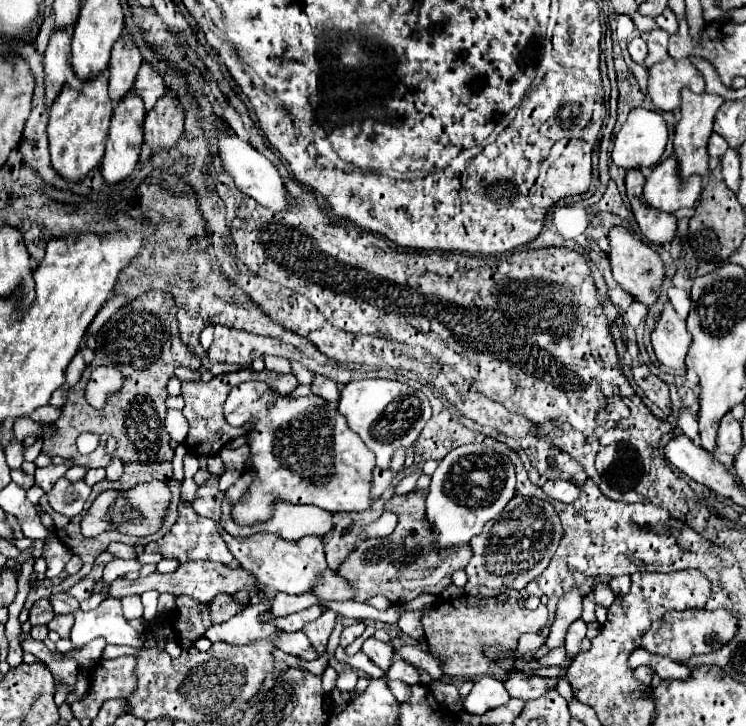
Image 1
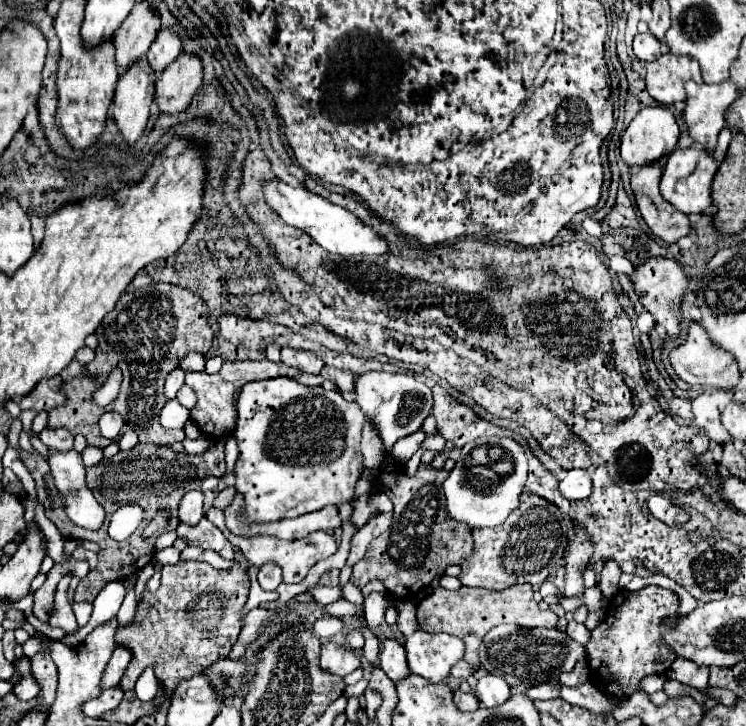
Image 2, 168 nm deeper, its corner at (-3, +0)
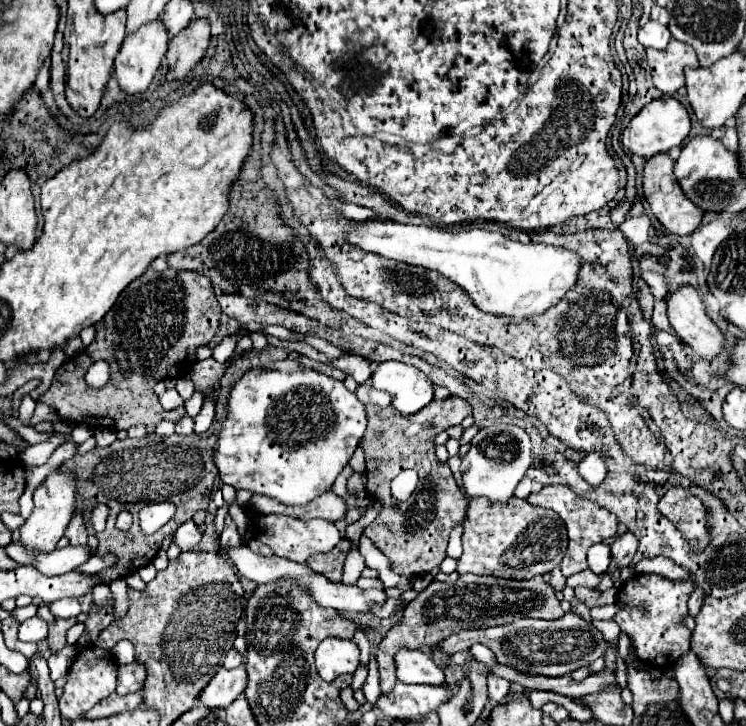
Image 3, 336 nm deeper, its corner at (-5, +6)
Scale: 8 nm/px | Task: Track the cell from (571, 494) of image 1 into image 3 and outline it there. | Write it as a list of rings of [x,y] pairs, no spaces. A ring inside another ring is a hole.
[[[589,453],[587,457],[583,457],[579,463],[577,463],[577,469],[579,469],[579,475],[589,483],[589,485],[599,485],[605,475],[607,475],[607,467],[603,463],[603,459],[597,455],[597,453]]]

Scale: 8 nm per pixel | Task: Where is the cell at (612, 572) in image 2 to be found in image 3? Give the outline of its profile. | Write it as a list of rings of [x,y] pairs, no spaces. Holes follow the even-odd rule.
[[[629,531],[619,535],[611,545],[611,555],[613,555],[613,561],[617,563],[617,569],[629,567],[635,551],[637,551],[637,539]]]

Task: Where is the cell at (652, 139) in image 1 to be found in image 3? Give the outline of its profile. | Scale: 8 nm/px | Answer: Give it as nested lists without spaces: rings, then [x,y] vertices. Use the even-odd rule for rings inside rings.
[[[663,97],[663,99],[655,99],[649,105],[645,105],[629,121],[629,125],[625,127],[625,131],[621,133],[621,139],[623,139],[623,145],[631,153],[649,159],[653,155],[667,153],[671,147],[679,147],[685,141],[685,137],[689,135],[689,129],[691,129],[691,119],[687,115],[687,109],[677,99]]]

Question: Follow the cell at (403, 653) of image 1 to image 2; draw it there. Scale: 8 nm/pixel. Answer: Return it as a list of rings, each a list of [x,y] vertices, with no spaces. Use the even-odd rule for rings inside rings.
[[[459,661],[453,669],[451,669],[451,677],[459,677],[459,679],[467,679],[471,675],[475,675],[477,669],[473,665],[469,665],[467,661]]]

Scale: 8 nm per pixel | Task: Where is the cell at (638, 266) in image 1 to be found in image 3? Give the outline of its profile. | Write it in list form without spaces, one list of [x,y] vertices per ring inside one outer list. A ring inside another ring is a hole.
[[[681,285],[677,291],[669,291],[665,295],[665,303],[667,303],[667,317],[671,327],[675,329],[675,333],[679,335],[679,339],[691,347],[691,351],[703,359],[715,359],[721,353],[723,347],[723,337],[719,327],[707,317],[701,297],[697,293],[697,289],[693,285]]]

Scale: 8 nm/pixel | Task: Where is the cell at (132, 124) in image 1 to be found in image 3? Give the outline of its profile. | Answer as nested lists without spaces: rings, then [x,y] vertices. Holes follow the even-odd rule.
[[[161,21],[147,23],[137,33],[125,37],[125,41],[121,45],[121,51],[115,57],[115,71],[113,71],[113,77],[117,79],[123,93],[127,93],[127,95],[145,95],[147,87],[151,85],[151,81],[153,81],[153,77],[155,77],[155,73],[161,65],[161,59],[165,57],[167,41],[169,39],[167,39],[167,33],[165,33],[165,27],[163,27]]]

